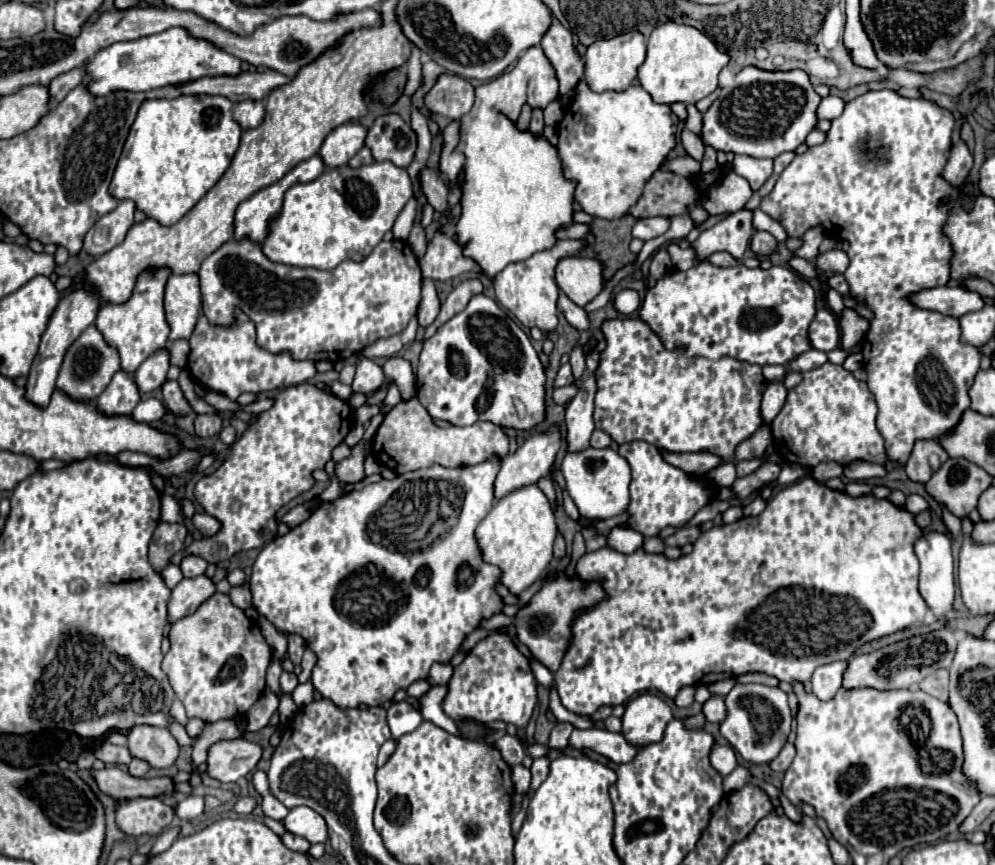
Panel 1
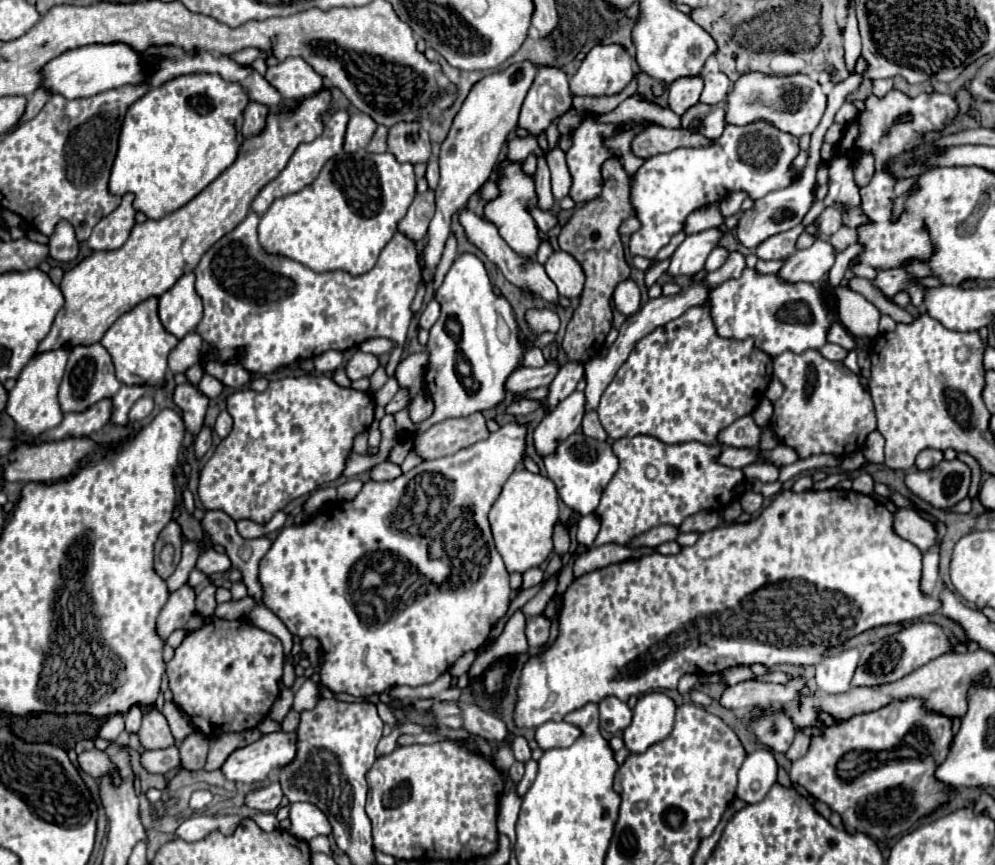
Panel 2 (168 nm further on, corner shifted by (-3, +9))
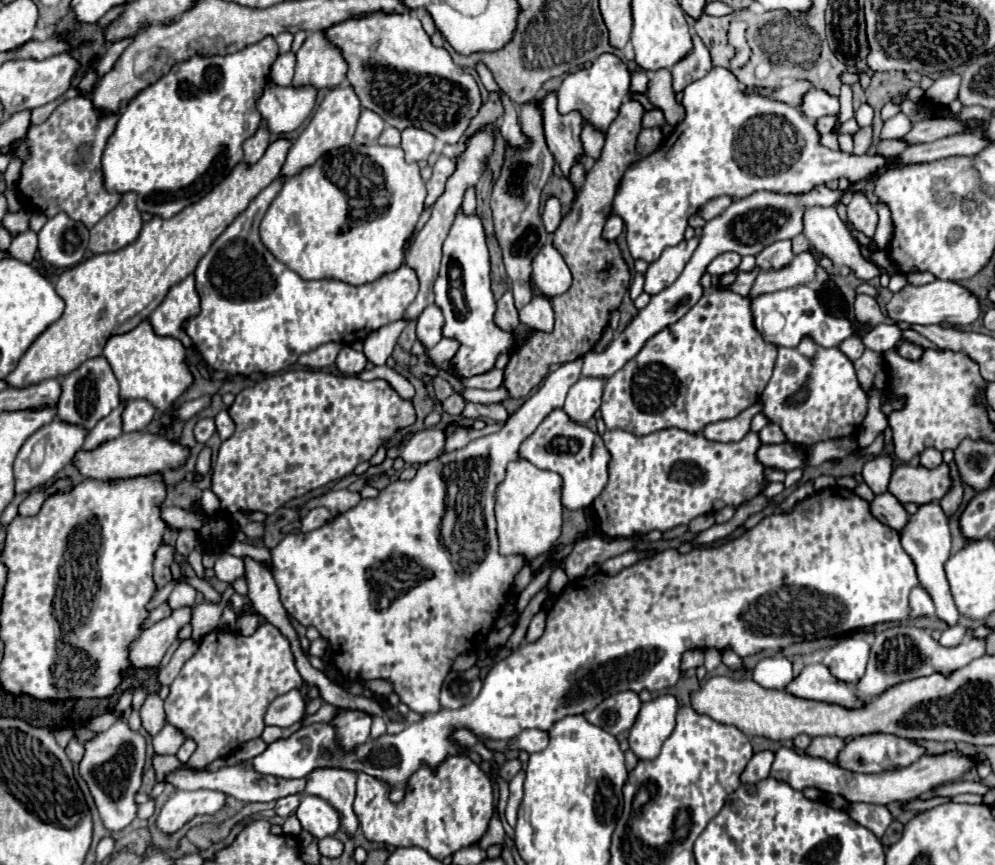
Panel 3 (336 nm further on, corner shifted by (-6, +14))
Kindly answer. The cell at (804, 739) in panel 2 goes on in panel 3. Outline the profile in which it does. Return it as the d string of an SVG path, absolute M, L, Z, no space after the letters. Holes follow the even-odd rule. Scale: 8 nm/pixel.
M820 736L820 738L812 738L812 748L808 748L808 756L820 756L828 762L838 760L840 750L846 746L844 738L838 736Z

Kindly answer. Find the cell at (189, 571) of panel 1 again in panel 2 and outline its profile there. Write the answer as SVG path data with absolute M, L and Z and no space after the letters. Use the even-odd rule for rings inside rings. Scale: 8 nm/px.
M207 549L199 555L197 559L197 569L211 575L211 573L217 573L217 571L227 571L231 567L231 561L227 555L221 555L217 553L215 549Z

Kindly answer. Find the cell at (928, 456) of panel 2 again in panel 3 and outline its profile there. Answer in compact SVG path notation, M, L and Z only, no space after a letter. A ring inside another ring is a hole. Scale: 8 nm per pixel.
M926 448L922 454L920 454L920 466L924 468L936 468L942 464L942 452L936 450L936 448Z

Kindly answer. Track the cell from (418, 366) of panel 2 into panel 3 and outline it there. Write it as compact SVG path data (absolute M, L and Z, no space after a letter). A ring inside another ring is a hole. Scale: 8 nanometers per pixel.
M442 338L440 344L436 344L436 348L428 350L428 354L436 364L442 364L444 360L452 360L454 354L458 352L458 348L460 348L460 342L452 340L452 338Z

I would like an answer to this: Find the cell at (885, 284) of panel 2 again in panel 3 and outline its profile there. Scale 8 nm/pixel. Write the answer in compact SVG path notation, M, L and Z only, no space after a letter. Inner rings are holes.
M812 206L812 208L806 208L804 210L804 216L802 216L802 222L804 222L804 234L806 238L810 240L810 244L822 252L824 256L828 256L836 266L850 266L852 272L862 278L862 280L870 280L874 276L880 276L880 270L876 264L868 262L862 254L860 254L860 246L858 242L852 238L852 234L846 230L844 222L838 218L836 214L836 208L834 206Z

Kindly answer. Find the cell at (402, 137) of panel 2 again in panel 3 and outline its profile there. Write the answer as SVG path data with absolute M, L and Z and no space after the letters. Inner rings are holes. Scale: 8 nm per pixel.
M406 128L402 132L402 150L408 162L422 162L426 160L436 146L436 138L430 132L420 128Z

